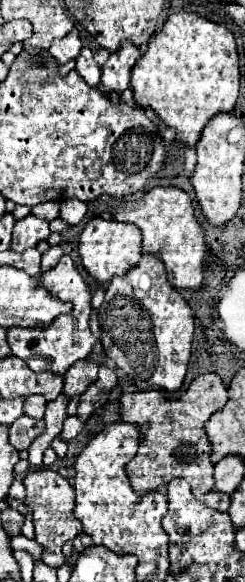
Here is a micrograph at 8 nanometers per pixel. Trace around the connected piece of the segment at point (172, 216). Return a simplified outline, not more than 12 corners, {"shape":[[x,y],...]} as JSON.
{"shape":[[151,188],[113,206],[173,288],[203,282],[205,238],[187,192]]}

